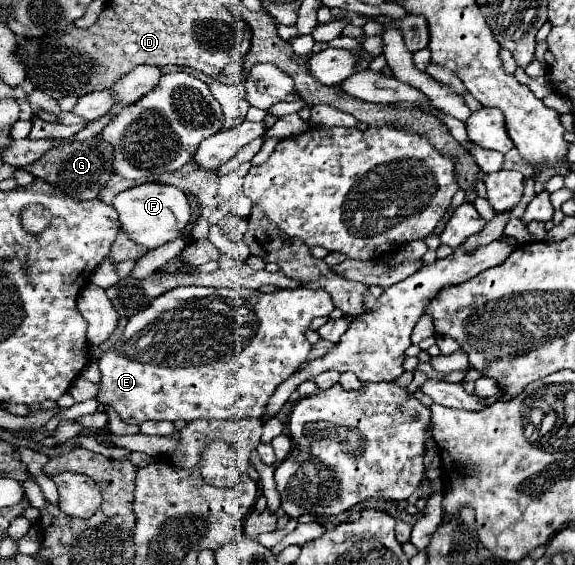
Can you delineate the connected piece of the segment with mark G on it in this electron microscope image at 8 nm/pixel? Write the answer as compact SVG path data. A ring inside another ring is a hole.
M89 138L83 142L59 140L59 146L53 146L49 152L43 154L41 160L23 166L23 170L31 172L39 180L49 182L51 186L59 188L63 194L73 196L79 202L85 202L85 200L97 198L103 186L115 174L113 172L113 148L103 138Z

